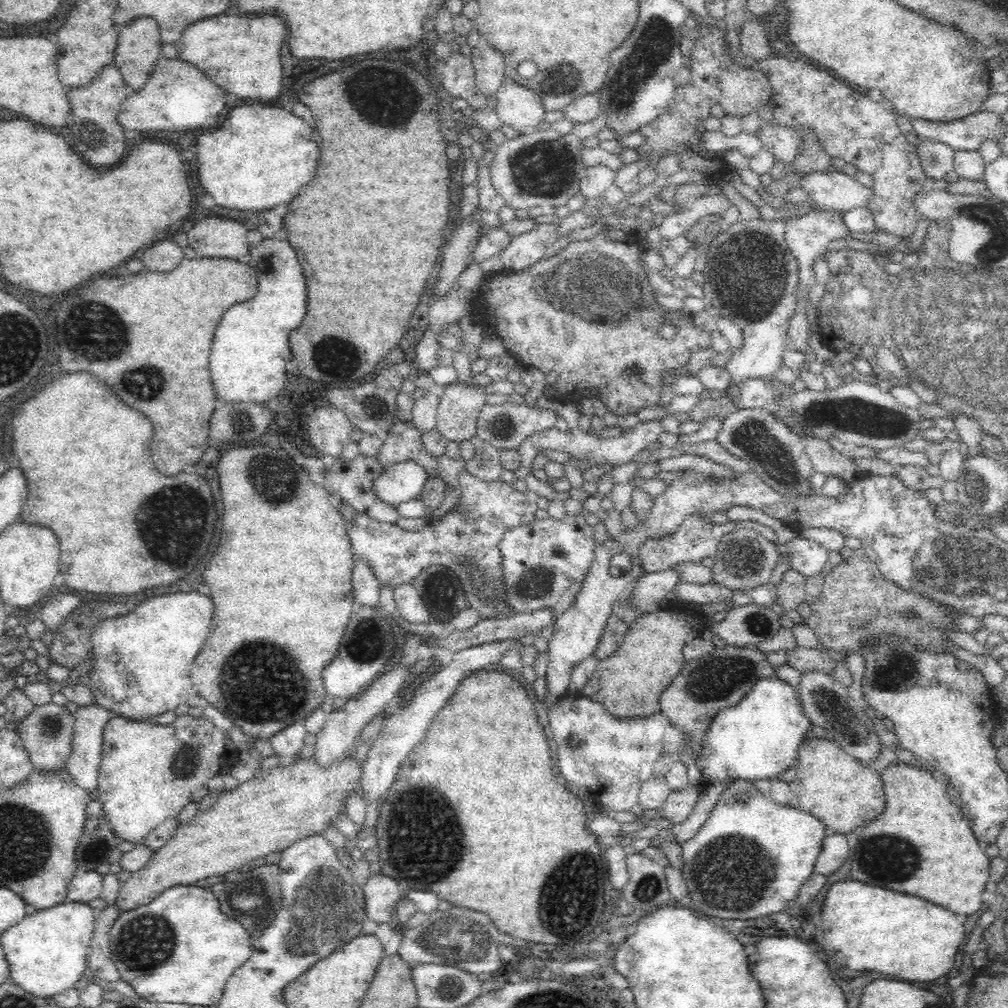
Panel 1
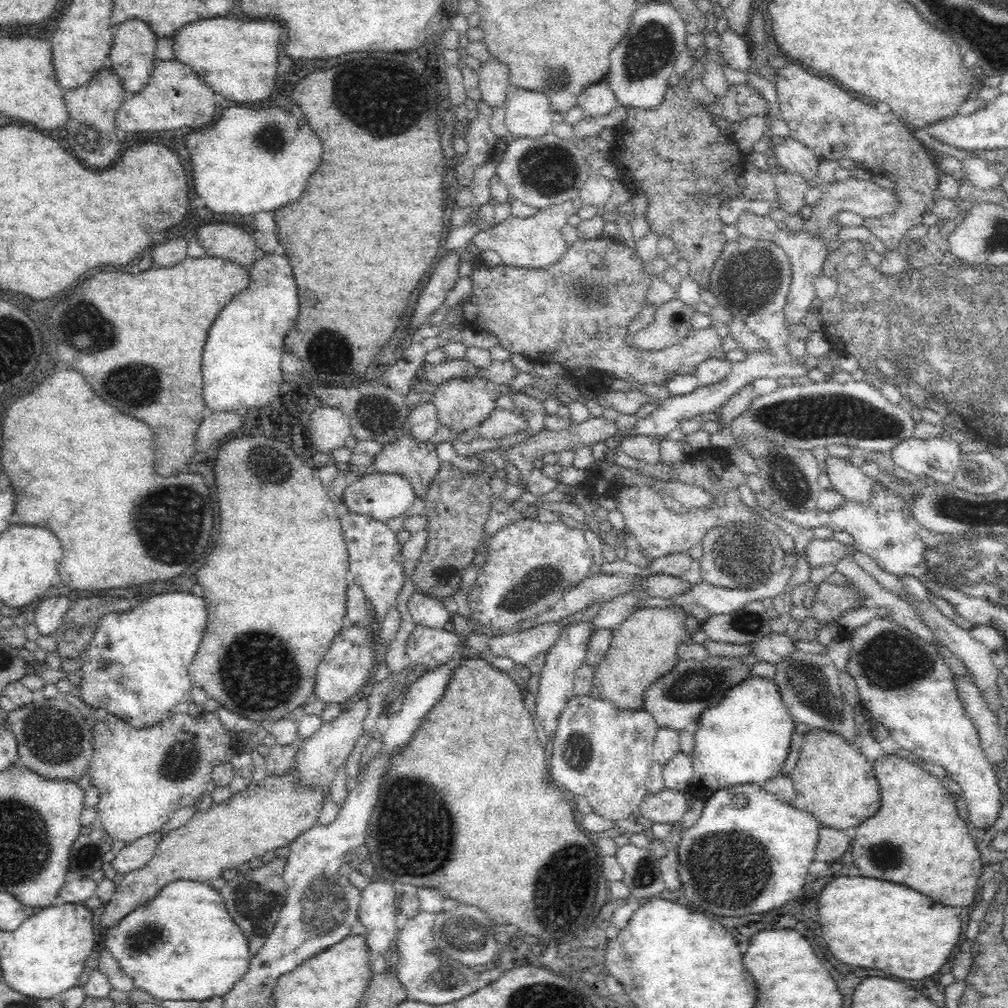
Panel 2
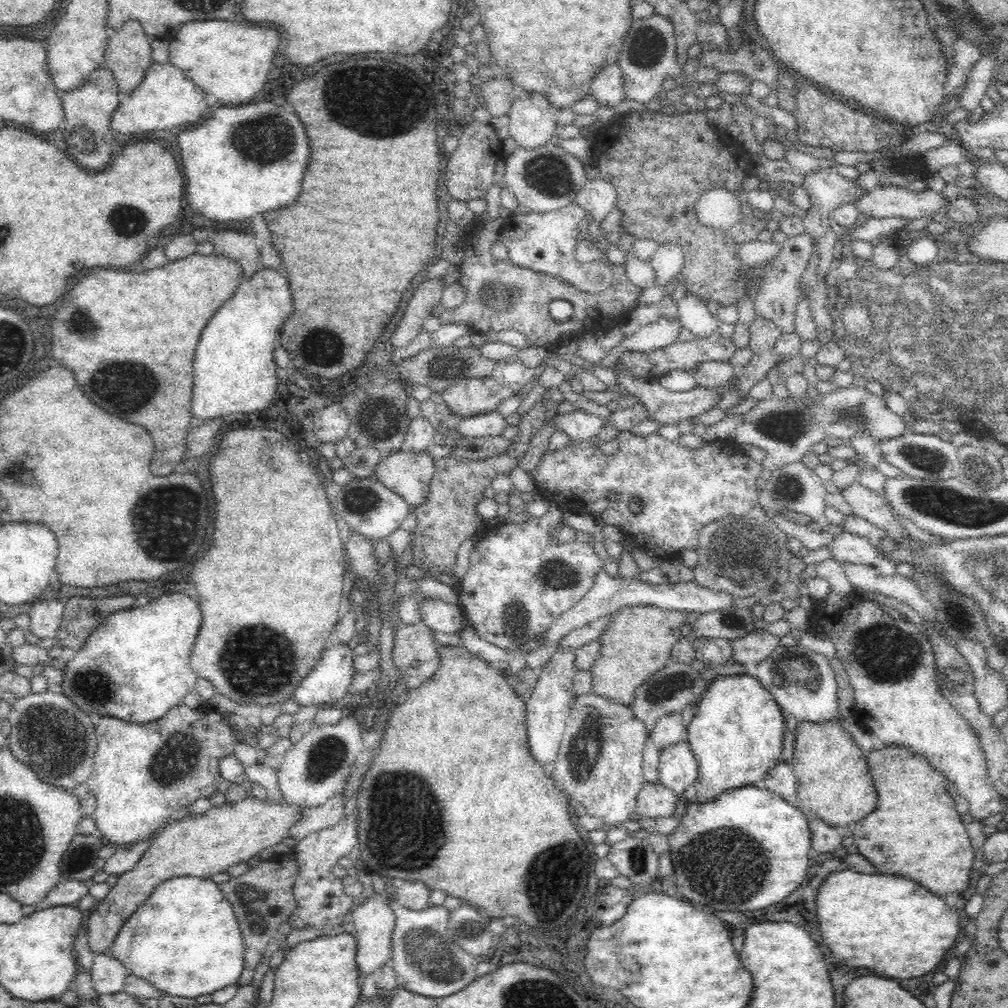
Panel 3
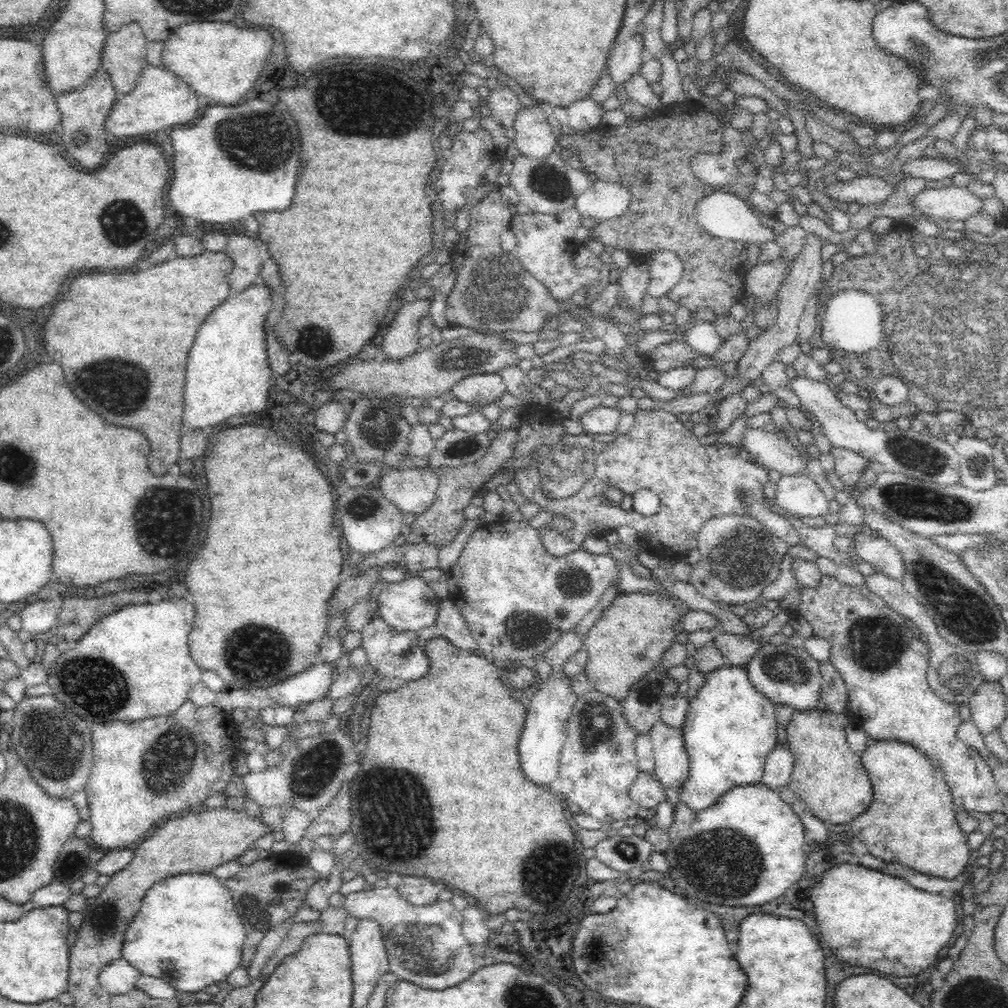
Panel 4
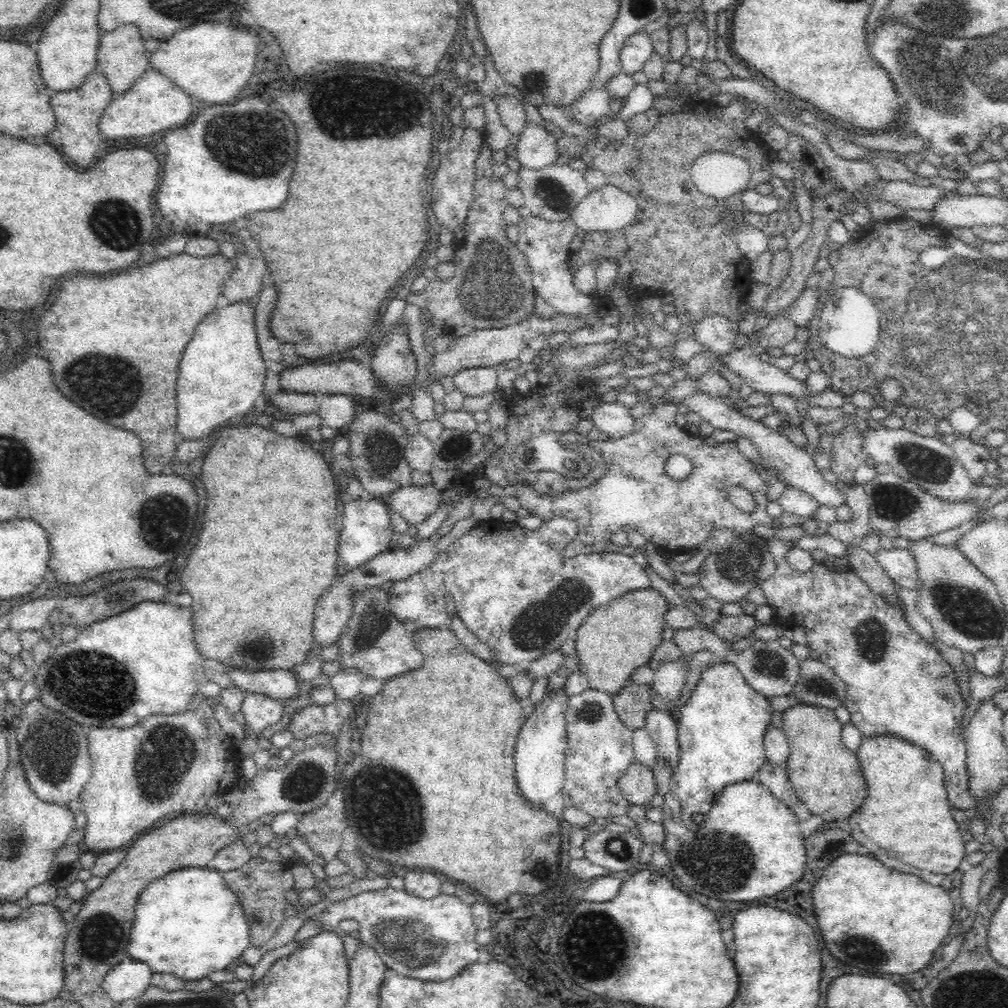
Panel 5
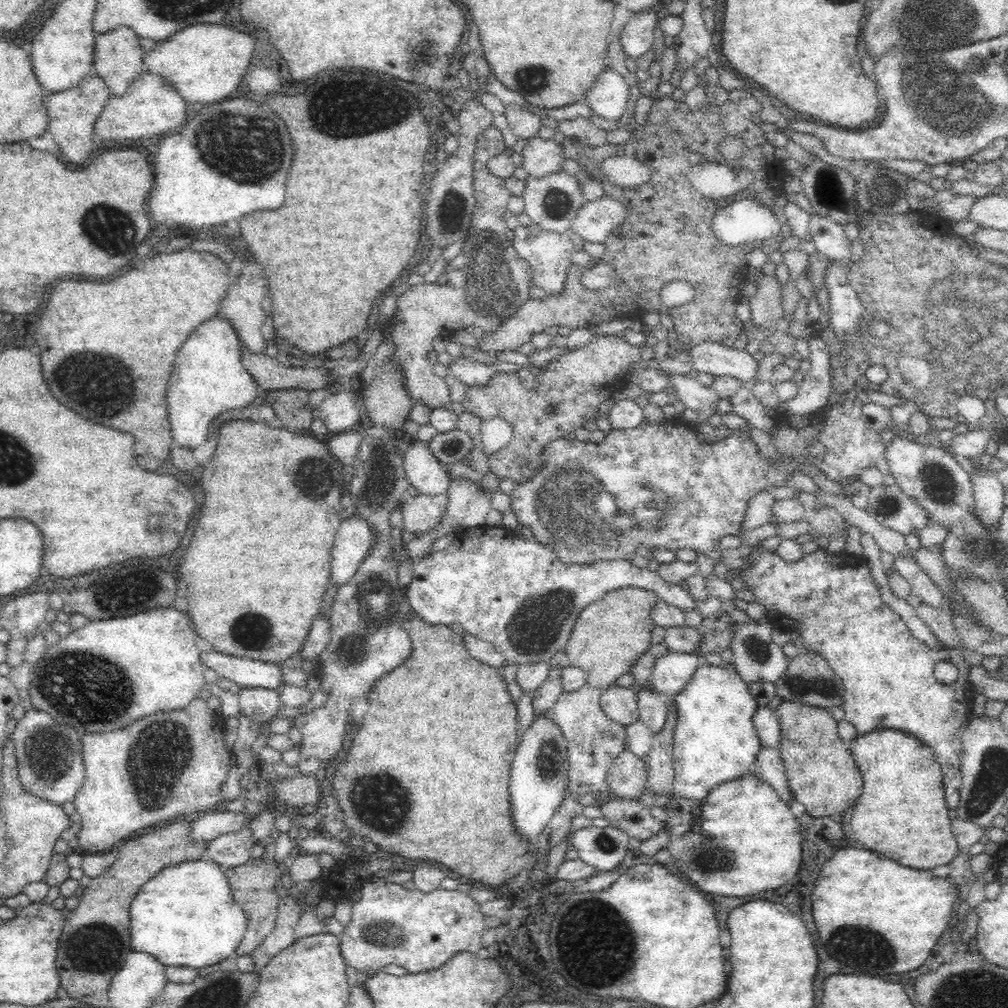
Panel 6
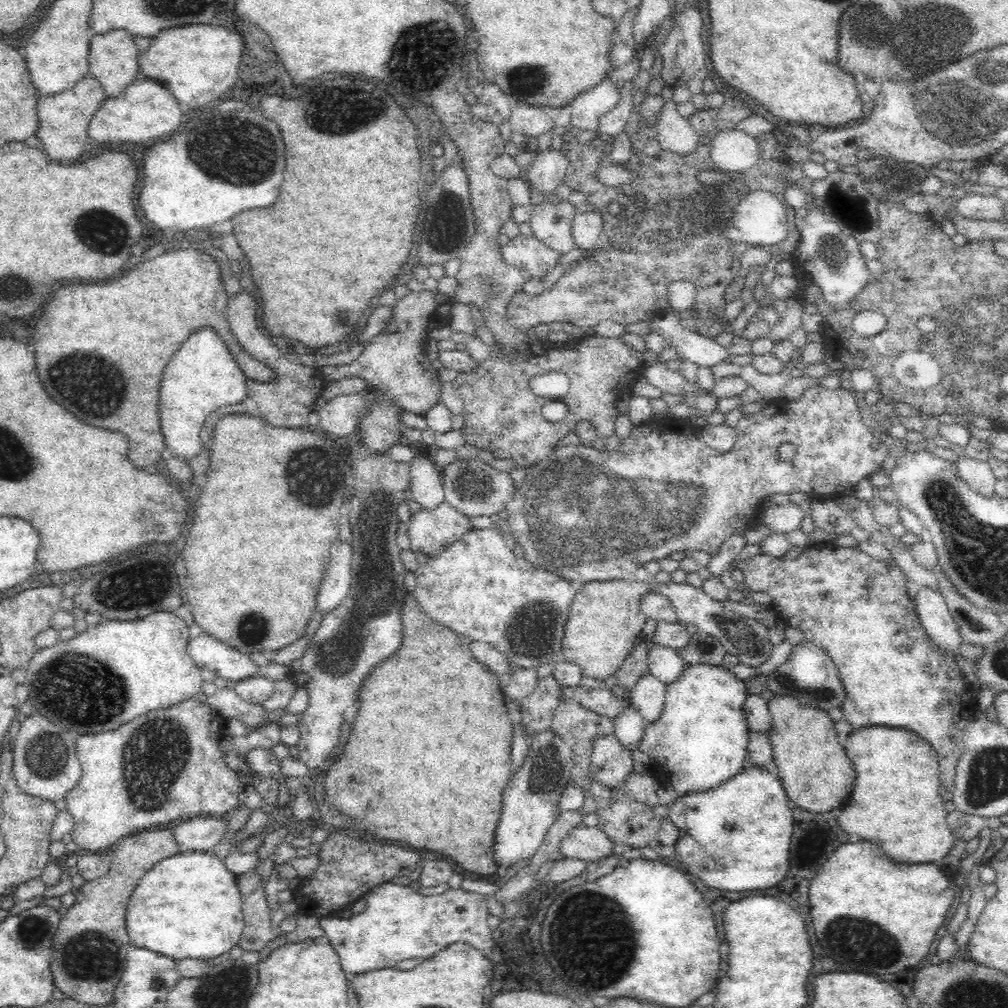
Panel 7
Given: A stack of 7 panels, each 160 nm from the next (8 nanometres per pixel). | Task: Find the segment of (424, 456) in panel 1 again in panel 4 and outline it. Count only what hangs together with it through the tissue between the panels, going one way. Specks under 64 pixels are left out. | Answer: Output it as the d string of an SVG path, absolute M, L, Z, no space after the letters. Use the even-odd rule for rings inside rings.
M412 464L406 470L386 472L377 481L377 487L400 512L418 516L434 502L439 485L432 469L419 469Z

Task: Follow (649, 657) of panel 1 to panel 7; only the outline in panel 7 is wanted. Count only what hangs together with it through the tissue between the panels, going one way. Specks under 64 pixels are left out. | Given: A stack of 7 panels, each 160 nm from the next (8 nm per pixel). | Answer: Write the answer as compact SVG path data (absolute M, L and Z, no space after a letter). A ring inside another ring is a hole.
M632 576L626 579L610 579L608 581L591 581L577 585L579 589L572 596L572 604L568 608L568 618L562 638L562 652L566 661L578 665L583 676L597 679L599 682L612 677L617 668L622 666L624 658L633 651L634 642L642 634L647 616L640 610L640 598L651 589L643 581Z

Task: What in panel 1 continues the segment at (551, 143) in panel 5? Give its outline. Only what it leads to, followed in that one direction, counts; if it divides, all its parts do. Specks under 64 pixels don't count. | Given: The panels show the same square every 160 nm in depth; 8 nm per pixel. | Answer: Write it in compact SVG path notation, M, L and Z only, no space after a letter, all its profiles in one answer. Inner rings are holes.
M505 76L495 96L500 120L519 134L536 129L545 122L546 109L540 95L514 79Z

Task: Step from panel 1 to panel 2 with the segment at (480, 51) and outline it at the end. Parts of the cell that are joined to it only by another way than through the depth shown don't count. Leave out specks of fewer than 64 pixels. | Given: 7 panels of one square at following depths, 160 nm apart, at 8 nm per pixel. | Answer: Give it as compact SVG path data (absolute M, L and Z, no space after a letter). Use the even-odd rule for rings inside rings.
M491 56L487 63L481 65L477 73L481 99L492 108L503 107L507 92L512 87L508 66Z

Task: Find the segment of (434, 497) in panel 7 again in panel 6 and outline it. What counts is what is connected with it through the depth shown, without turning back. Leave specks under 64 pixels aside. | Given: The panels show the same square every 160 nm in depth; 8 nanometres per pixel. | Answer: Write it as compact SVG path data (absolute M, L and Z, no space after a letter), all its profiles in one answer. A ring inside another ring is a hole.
M412 439L403 456L403 468L409 485L420 494L436 496L446 495L452 480L447 468L429 449L429 444Z

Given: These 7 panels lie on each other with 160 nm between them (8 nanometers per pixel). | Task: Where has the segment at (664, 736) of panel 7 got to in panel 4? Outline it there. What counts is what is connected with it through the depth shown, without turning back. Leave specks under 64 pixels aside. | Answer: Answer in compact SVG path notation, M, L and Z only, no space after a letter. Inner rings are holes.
M726 664L704 674L704 678L703 686L689 702L684 716L681 731L689 758L688 778L676 788L678 800L690 807L693 814L711 807L732 787L759 783L764 775L768 752L777 743L775 704L752 686L744 667Z

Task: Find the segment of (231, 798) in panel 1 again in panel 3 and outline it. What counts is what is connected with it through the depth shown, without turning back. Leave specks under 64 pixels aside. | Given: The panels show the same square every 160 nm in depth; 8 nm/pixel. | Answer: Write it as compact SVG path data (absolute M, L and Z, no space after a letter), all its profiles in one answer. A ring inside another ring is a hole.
M252 796L236 802L227 802L222 807L212 806L206 814L190 814L178 822L172 822L166 826L162 832L160 830L154 835L149 848L144 855L137 861L137 864L130 870L118 875L116 886L111 888L108 895L98 901L96 908L90 912L87 923L84 924L88 935L88 946L90 951L95 954L110 953L113 940L118 931L127 922L129 916L150 897L150 894L158 887L158 884L166 880L180 877L192 876L197 878L208 878L224 872L226 868L245 862L257 855L265 852L265 849L274 848L289 836L290 828L302 817L303 808L298 805L285 803L284 805L272 804L270 801L260 801Z

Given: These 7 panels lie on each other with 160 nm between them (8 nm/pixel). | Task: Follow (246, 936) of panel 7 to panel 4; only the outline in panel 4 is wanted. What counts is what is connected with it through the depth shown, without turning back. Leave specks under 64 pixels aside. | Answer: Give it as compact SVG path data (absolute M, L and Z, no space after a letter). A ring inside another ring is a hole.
M272 853L265 860L244 866L235 876L221 880L232 894L247 936L242 954L242 966L246 969L250 967L260 940L286 918L294 917L300 904L305 902L309 888L319 879L319 875L308 865L306 857L300 858L289 853L281 855Z

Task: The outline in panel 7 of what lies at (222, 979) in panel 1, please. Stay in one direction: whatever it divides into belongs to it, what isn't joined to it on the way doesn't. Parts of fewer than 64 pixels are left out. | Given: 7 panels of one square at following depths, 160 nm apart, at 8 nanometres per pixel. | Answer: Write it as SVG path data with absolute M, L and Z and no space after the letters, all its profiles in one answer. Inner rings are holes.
M178 852L175 856L170 856L169 858L156 862L156 865L152 869L148 869L148 872L144 873L144 877L138 882L127 904L125 920L126 928L128 928L128 936L130 936L130 940L132 940L132 945L137 946L137 948L146 948L150 951L158 952L163 956L168 956L174 961L187 957L208 961L225 952L230 952L231 949L239 944L240 937L244 930L244 915L241 907L242 898L236 878L237 876L228 871L224 865L224 861L220 860L214 852Z

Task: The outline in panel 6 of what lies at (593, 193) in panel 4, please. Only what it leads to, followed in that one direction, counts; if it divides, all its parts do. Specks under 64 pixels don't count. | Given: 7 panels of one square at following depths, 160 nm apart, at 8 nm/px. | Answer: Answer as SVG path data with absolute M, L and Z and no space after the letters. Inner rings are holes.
M603 195L598 200L594 200L594 202L583 203L576 216L572 219L571 229L578 236L582 237L585 242L604 244L608 233L612 232L612 228L616 224L622 222L624 216L626 216L626 206L624 206L624 203Z

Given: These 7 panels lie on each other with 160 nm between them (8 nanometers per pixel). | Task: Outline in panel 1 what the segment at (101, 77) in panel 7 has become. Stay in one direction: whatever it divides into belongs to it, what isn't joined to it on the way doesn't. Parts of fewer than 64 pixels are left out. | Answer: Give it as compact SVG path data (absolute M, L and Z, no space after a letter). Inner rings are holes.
M150 17L136 18L118 32L113 62L131 93L148 82L162 44L158 23Z

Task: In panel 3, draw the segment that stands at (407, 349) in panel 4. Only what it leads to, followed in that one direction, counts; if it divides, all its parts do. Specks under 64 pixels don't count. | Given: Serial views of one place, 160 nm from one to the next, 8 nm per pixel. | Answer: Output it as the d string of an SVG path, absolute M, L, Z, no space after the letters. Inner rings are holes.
M441 280L424 281L418 286L390 338L395 349L408 347L428 326L434 306L441 302L442 292Z

